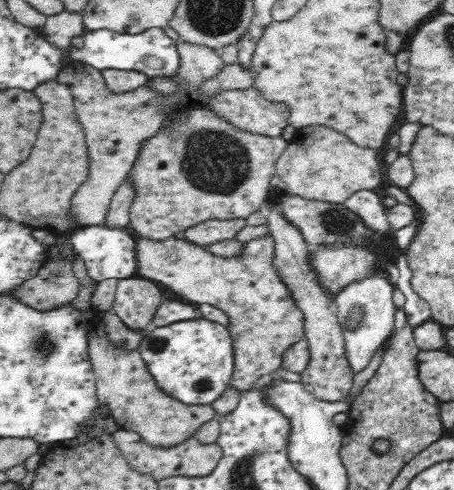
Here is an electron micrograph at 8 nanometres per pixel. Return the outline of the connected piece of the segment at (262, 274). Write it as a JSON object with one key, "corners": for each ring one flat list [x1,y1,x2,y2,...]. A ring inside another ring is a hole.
{"corners":[[273,234,245,242,241,254,231,258,209,254,201,250,201,246,177,238,137,238,137,254,137,268,143,280,159,282,177,296,195,304,211,304,227,314,227,330,235,352,231,386,239,392,249,392,255,380,275,374,281,368,283,350,305,336,303,310,295,302,293,290,275,268,277,242]]}

